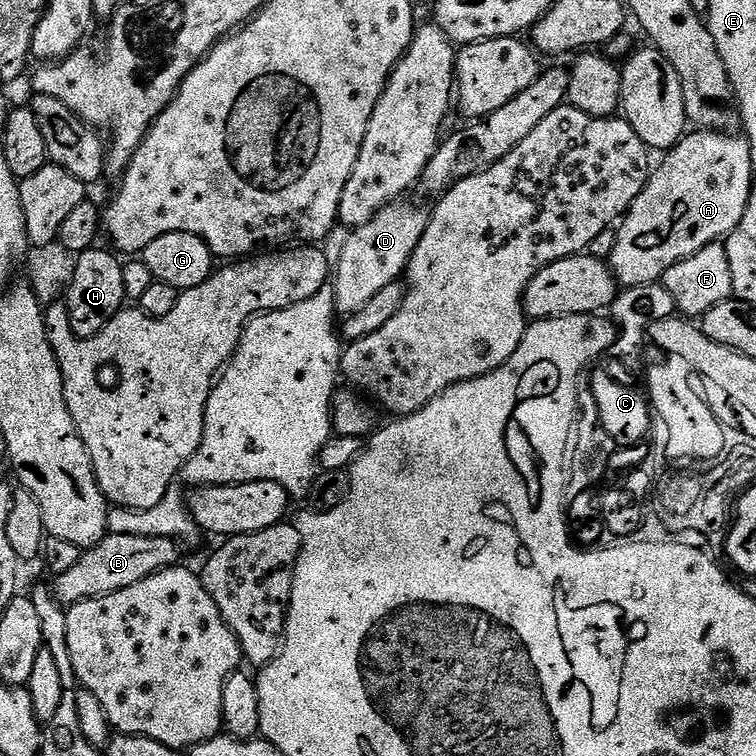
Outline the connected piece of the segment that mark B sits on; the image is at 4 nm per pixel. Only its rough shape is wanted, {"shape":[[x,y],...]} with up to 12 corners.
{"shape":[[106,535],[55,577],[65,606],[181,563],[177,541]]}

